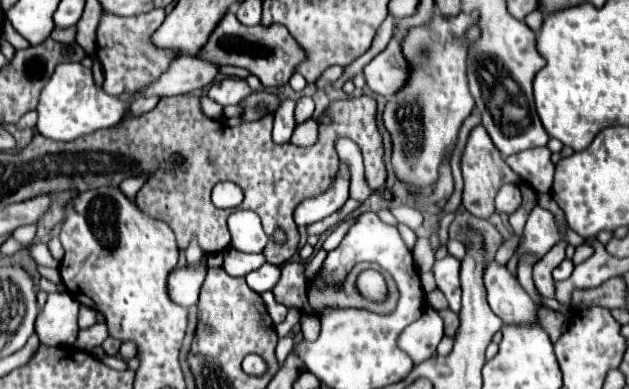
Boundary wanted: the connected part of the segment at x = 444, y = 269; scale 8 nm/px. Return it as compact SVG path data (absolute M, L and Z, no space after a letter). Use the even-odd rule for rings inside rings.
M445 256L443 260L437 260L433 266L437 288L445 294L449 308L453 312L461 306L461 286L459 286L459 260L453 256Z

